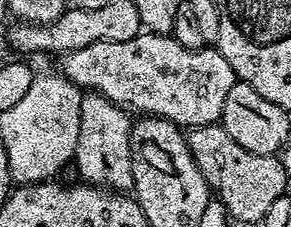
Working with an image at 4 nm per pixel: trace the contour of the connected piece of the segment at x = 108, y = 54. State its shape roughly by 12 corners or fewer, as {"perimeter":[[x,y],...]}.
{"perimeter":[[142,32],[64,54],[81,91],[181,128],[238,80],[215,48]]}

